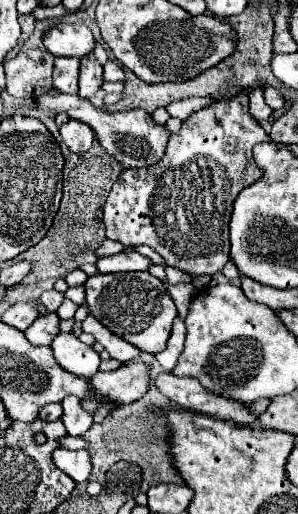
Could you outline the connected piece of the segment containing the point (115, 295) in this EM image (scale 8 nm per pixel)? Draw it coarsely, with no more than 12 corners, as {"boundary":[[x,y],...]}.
{"boundary":[[150,272],[94,274],[86,304],[148,354],[178,316]]}

